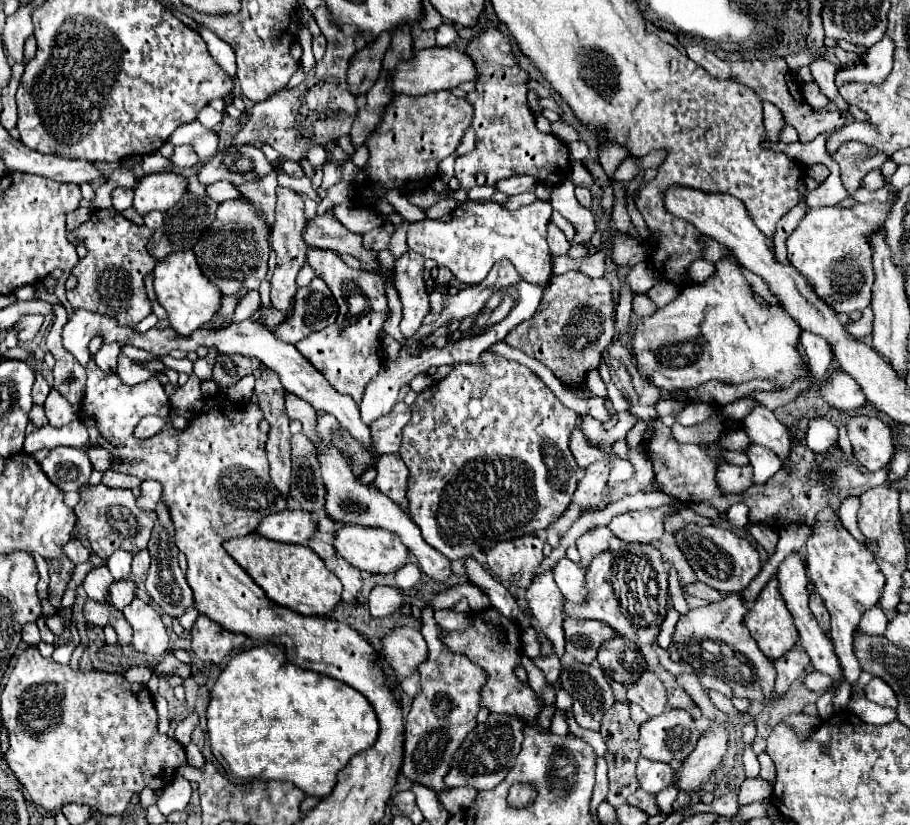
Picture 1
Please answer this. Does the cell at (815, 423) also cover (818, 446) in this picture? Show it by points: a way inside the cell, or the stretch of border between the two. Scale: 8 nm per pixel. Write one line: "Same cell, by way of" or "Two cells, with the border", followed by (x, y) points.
Same cell, by way of (818, 435)

